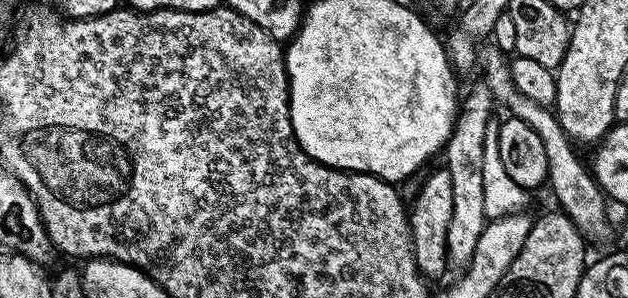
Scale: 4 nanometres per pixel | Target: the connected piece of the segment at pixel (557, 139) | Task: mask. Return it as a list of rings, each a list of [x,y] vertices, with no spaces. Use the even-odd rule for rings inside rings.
[[[492,45],[485,46],[482,46],[479,51],[479,71],[485,74],[482,75],[483,81],[491,89],[494,100],[500,106],[502,103],[509,110],[508,114],[512,118],[531,125],[531,129],[539,133],[539,141],[543,141],[543,151],[547,153],[547,169],[549,170],[547,187],[553,190],[553,195],[557,198],[556,206],[565,212],[566,217],[575,225],[575,229],[579,229],[579,233],[587,241],[607,238],[609,235],[609,215],[605,212],[607,196],[593,178],[592,170],[586,164],[584,167],[580,157],[573,152],[575,150],[573,140],[567,137],[563,125],[559,125],[556,114],[550,108],[540,107],[538,103],[523,97],[519,89],[515,89],[509,68],[510,60],[506,52]]]

